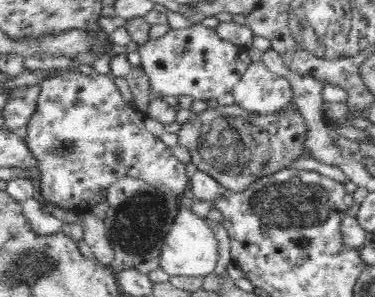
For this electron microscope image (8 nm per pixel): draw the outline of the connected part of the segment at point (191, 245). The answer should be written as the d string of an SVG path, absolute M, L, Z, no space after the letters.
M180 208L169 235L167 235L165 245L163 245L160 268L171 277L187 276L203 279L215 272L218 259L219 240L206 219L198 217L190 209Z

